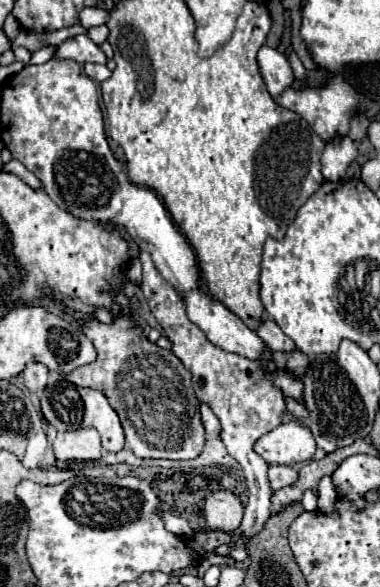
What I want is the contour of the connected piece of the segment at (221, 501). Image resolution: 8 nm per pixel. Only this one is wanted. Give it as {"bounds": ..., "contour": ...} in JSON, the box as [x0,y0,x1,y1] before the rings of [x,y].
{"bounds":[204,491,244,533],"contour":[[[212,491],[204,501],[204,519],[210,529],[220,529],[226,533],[236,531],[244,515],[242,501],[232,491]]]}

